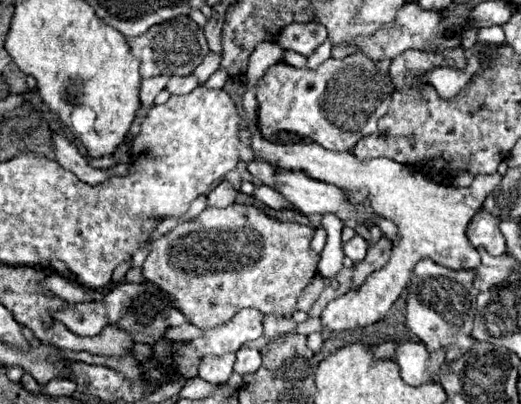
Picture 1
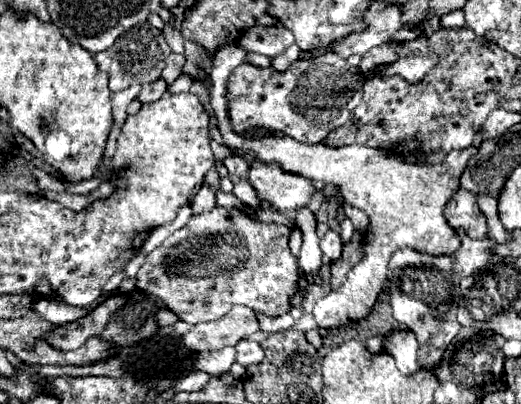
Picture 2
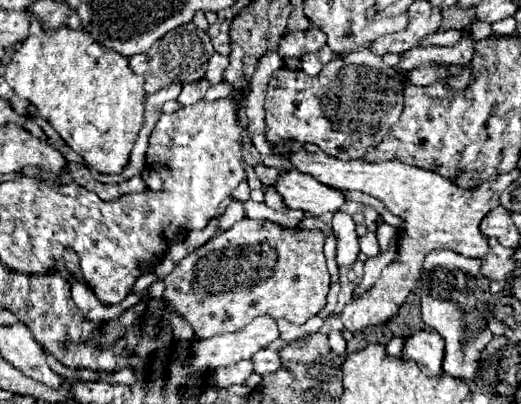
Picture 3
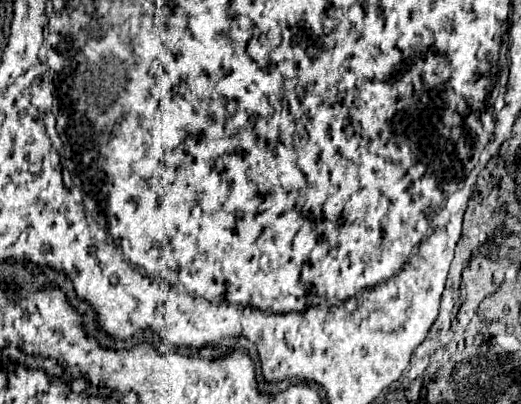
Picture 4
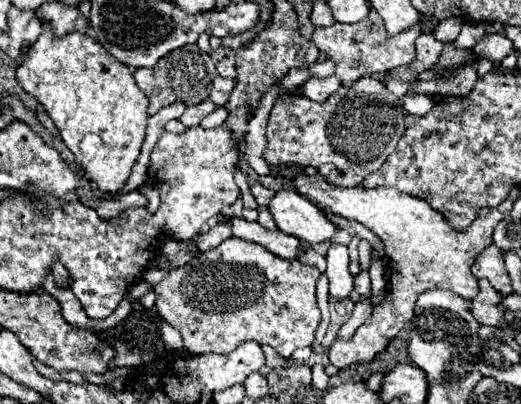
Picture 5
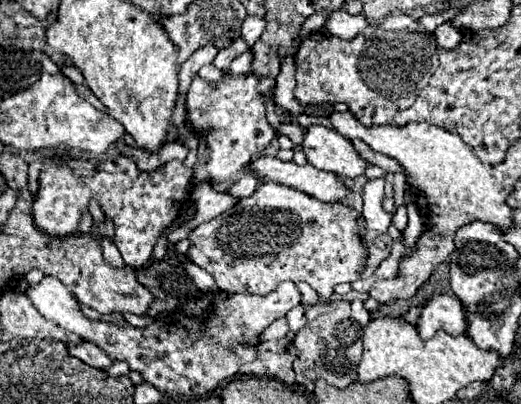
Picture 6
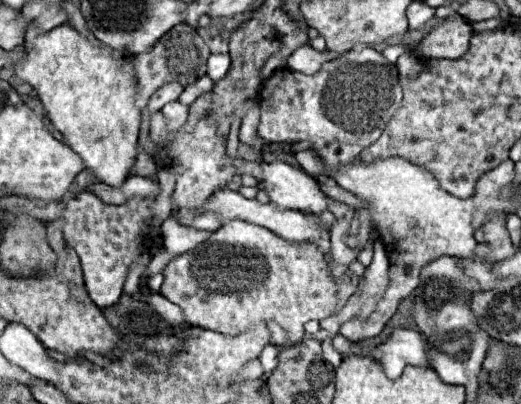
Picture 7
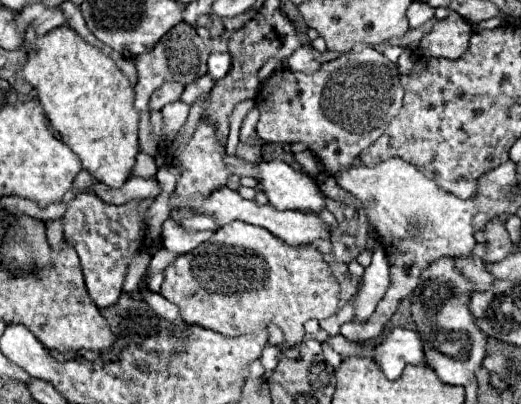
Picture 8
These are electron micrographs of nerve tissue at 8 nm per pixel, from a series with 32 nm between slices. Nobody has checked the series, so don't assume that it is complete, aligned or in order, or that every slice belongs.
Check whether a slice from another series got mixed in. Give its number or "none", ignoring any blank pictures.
4

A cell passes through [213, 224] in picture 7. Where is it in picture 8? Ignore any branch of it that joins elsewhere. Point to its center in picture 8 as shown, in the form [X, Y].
[194, 224]

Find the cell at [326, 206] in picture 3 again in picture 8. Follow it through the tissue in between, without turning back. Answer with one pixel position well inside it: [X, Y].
[286, 190]

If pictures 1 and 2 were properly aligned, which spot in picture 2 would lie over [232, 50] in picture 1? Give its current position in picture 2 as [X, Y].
[194, 51]

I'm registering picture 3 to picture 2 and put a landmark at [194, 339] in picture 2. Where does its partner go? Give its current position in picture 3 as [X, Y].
[209, 354]

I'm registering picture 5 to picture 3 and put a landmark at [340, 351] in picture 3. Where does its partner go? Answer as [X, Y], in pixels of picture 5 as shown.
[323, 383]

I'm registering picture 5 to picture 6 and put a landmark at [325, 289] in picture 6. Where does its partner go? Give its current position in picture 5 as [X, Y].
[286, 354]

